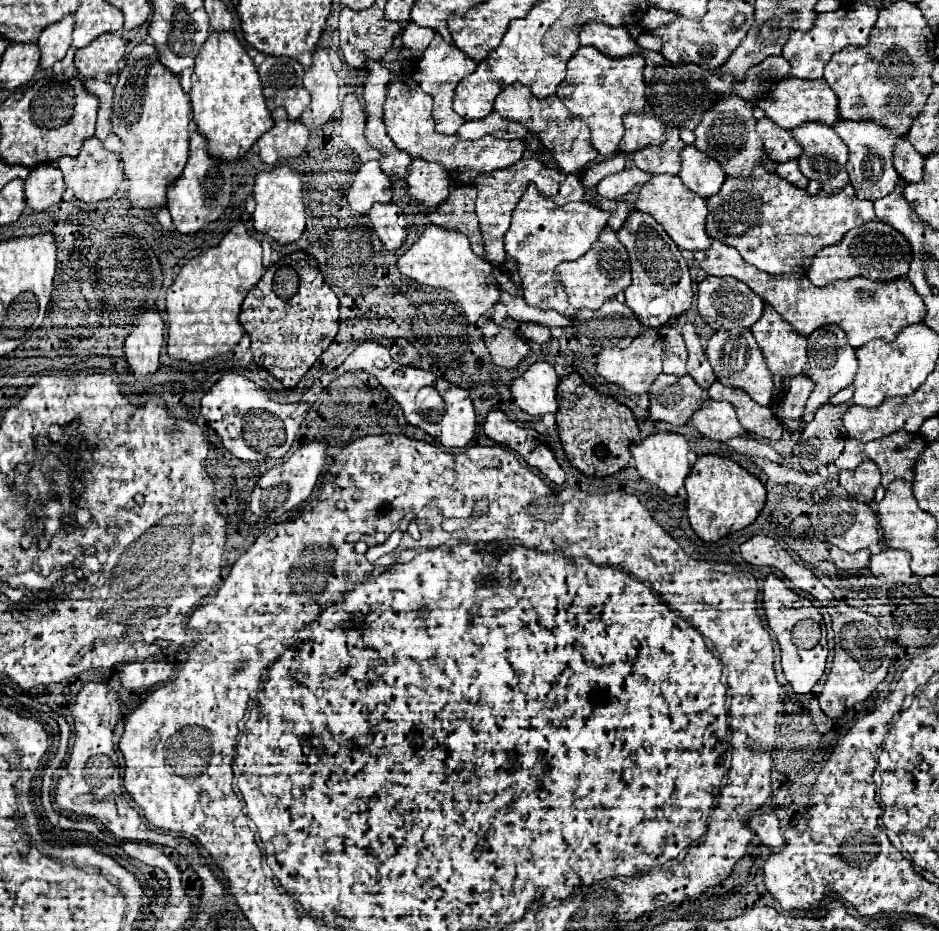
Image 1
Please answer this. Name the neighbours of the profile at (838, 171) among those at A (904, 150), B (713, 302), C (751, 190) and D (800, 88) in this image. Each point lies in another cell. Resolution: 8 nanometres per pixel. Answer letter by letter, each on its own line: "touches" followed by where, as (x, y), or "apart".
A: apart
B: apart
C: touches (835, 192)
D: touches (812, 121)

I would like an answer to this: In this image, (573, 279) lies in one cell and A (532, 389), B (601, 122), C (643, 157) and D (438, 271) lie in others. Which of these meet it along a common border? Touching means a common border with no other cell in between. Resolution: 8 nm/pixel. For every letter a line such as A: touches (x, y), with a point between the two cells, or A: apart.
A: apart
B: apart
C: apart
D: apart

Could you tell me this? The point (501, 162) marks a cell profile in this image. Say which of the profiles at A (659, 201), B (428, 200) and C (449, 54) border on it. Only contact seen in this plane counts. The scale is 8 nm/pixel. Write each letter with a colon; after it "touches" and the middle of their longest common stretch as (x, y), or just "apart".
A: apart
B: touches (436, 162)
C: touches (431, 108)

